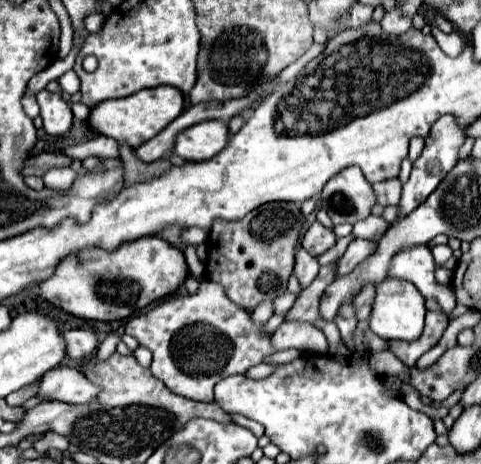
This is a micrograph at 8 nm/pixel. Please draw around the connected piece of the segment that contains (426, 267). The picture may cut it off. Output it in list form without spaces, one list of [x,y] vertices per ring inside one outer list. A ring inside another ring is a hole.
[[[417,245],[411,249],[403,249],[393,257],[389,275],[411,281],[425,297],[435,297],[443,313],[451,317],[457,305],[453,299],[453,289],[449,285],[439,285],[433,277],[433,271],[435,265],[433,265],[431,249],[427,245]]]

